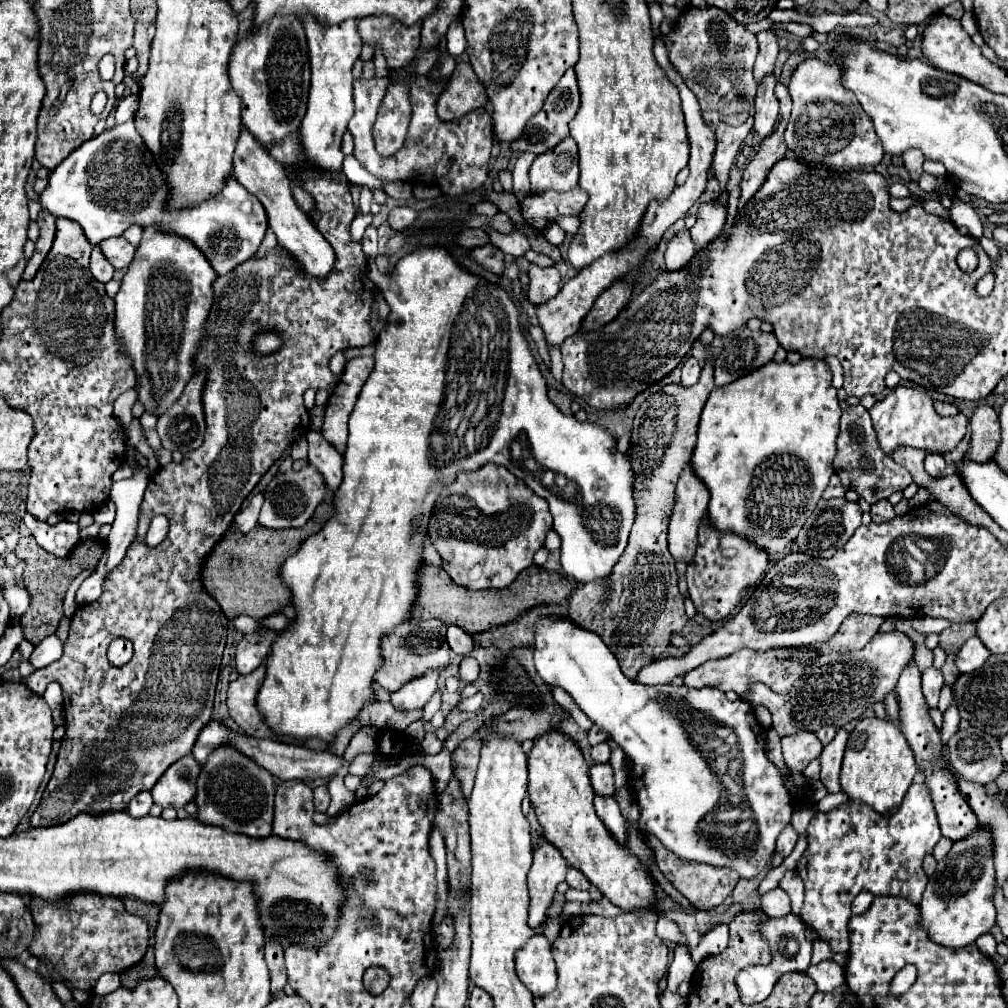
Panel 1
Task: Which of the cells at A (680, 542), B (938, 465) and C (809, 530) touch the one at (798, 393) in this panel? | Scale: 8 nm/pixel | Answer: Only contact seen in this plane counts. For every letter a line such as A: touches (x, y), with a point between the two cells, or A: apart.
A: touches (704, 483)
B: apart
C: touches (807, 518)

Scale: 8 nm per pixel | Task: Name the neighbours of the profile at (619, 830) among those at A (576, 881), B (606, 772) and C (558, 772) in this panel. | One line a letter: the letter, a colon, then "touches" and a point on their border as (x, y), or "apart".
A: apart
B: touches (604, 794)
C: touches (604, 823)

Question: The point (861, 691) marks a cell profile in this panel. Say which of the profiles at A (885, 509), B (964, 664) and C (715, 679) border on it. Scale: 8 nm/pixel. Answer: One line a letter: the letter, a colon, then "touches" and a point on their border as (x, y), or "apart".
A: apart
B: apart
C: touches (781, 691)

